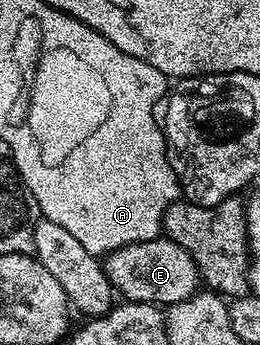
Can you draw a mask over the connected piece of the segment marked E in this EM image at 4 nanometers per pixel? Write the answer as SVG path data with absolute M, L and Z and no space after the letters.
M158 238L147 242L135 242L104 257L103 267L107 278L113 283L114 289L121 292L126 301L135 304L156 304L168 306L178 304L187 298L197 295L199 291L199 277L197 267L176 242L168 238Z

